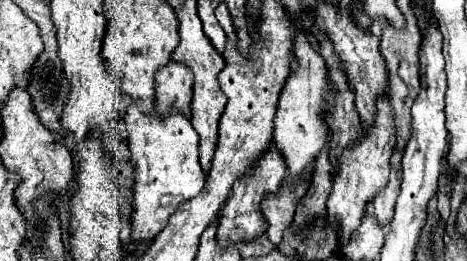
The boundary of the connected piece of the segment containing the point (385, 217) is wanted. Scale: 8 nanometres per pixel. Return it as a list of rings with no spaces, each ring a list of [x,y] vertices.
[[[394,151],[392,159],[390,159],[392,173],[390,173],[388,187],[380,195],[376,195],[376,199],[372,199],[374,215],[376,215],[376,221],[380,227],[386,227],[394,215],[394,203],[396,203],[396,197],[400,193],[400,169],[402,169],[400,159],[402,159],[402,153]]]

